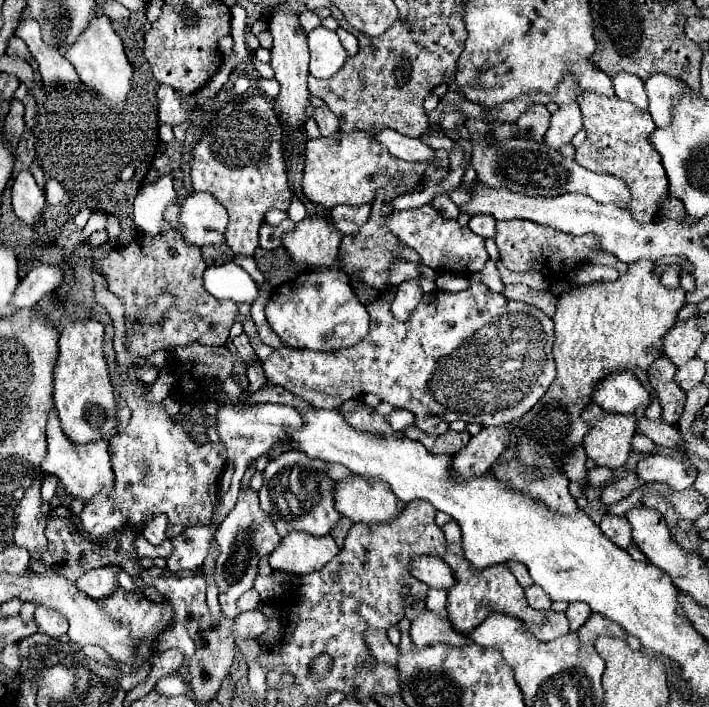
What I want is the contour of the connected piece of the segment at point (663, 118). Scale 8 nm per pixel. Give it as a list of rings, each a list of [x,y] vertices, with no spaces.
[[[652,74],[646,82],[644,82],[650,106],[648,112],[654,120],[656,126],[666,126],[670,122],[670,108],[672,108],[672,100],[676,96],[682,94],[682,84],[676,78],[670,78],[666,74]]]

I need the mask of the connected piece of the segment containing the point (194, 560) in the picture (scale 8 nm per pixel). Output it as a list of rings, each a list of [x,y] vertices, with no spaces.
[[[190,526],[180,536],[172,538],[174,554],[168,558],[168,570],[198,572],[210,548],[212,526]]]

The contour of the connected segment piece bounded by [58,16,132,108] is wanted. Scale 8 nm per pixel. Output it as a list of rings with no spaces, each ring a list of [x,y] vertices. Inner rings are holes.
[[[94,16],[92,22],[88,22],[88,28],[80,32],[80,36],[72,44],[58,44],[58,50],[72,62],[76,68],[80,80],[106,98],[112,106],[122,108],[122,104],[128,98],[130,92],[130,80],[132,80],[132,66],[124,54],[124,46],[120,36],[112,30],[112,24],[106,16]]]

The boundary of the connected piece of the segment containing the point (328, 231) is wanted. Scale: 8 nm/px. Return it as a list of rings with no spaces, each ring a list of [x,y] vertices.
[[[312,214],[282,236],[282,246],[298,266],[332,266],[338,254],[342,234],[330,218]]]

